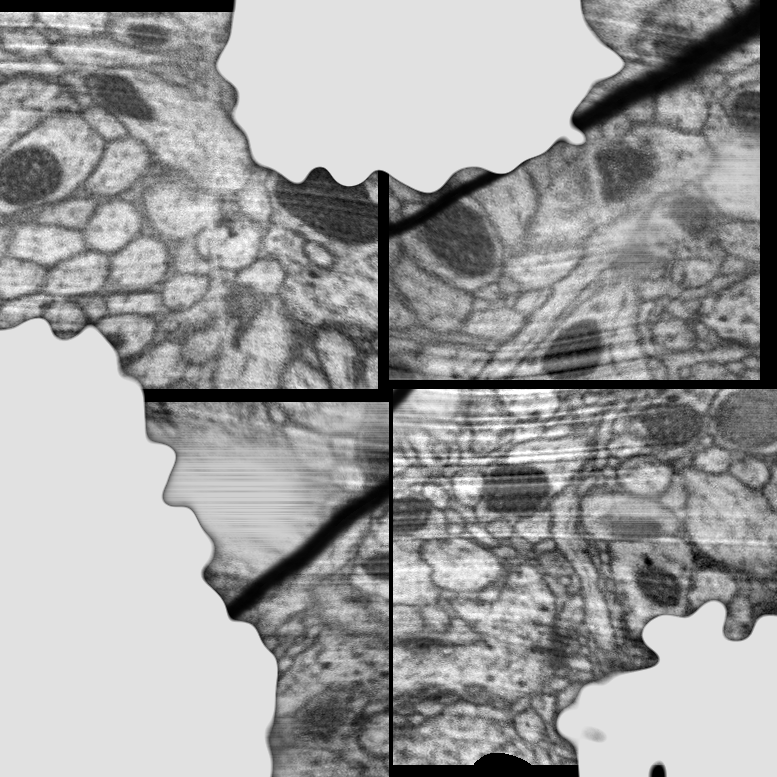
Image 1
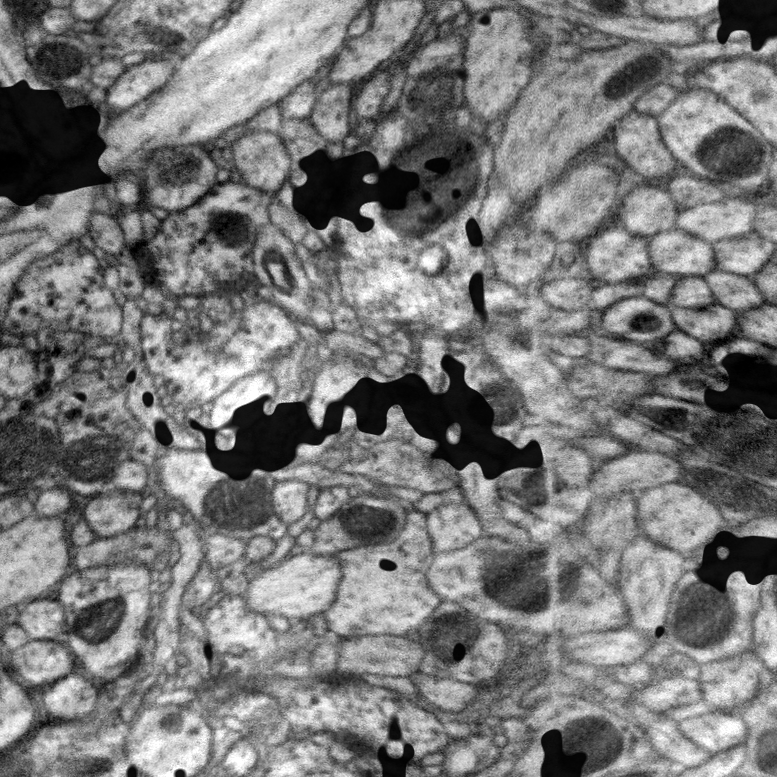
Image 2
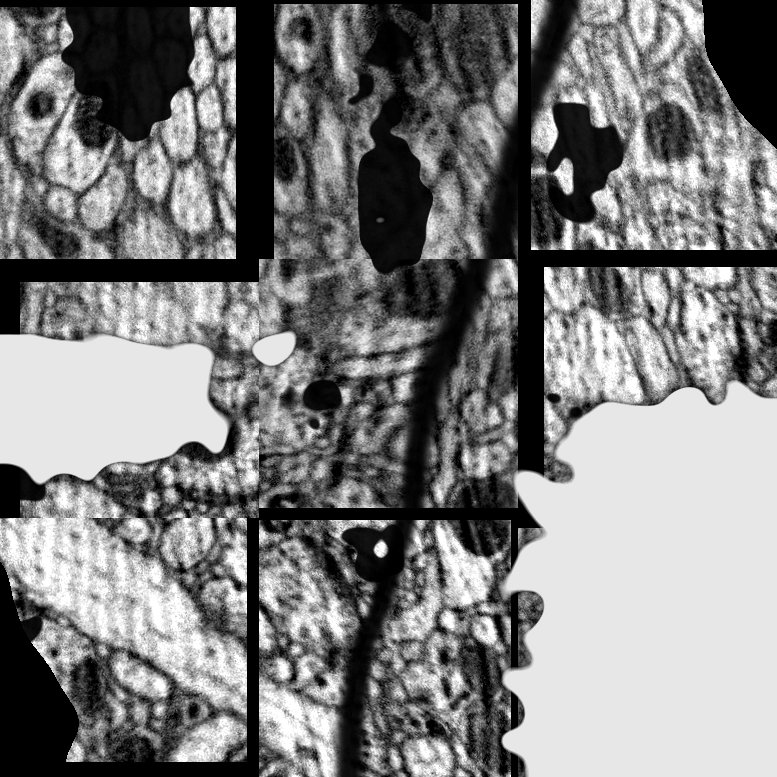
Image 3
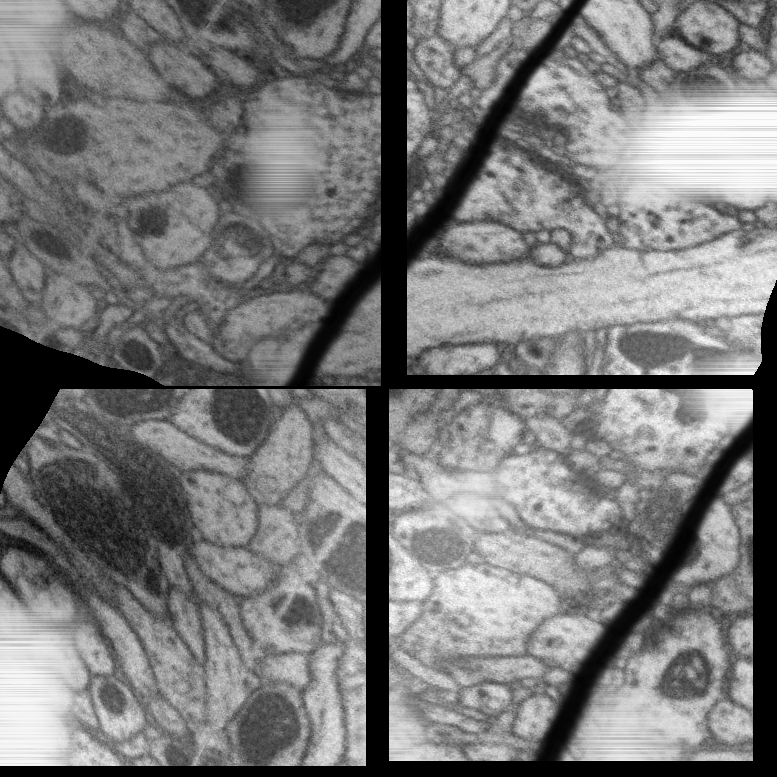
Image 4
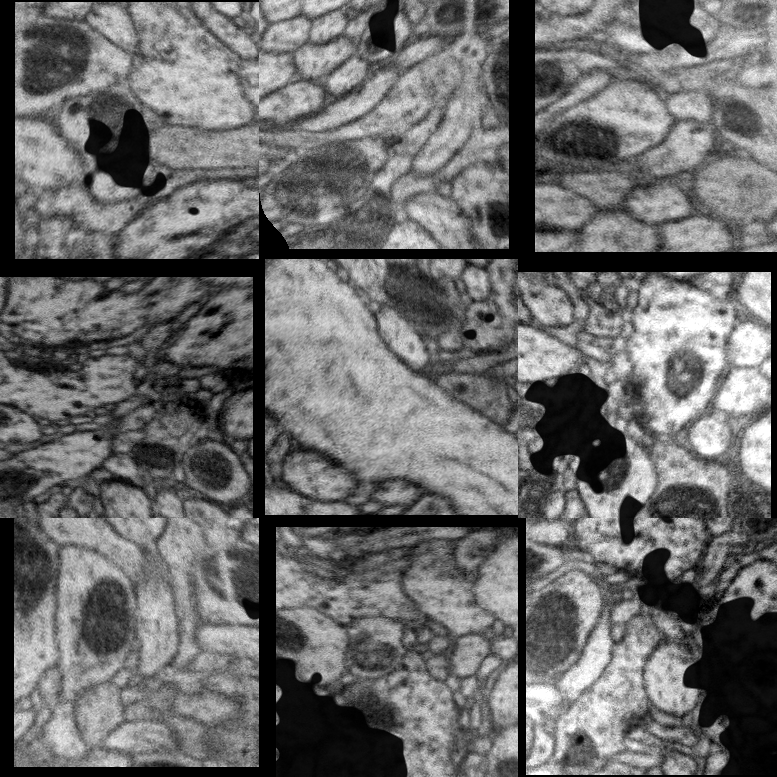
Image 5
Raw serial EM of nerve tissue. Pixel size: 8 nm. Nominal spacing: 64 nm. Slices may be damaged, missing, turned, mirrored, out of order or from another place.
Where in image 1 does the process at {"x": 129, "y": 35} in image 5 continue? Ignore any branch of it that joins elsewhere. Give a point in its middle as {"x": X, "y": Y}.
{"x": 684, "y": 105}

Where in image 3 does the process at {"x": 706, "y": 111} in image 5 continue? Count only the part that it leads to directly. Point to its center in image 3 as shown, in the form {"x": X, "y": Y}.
{"x": 61, "y": 202}

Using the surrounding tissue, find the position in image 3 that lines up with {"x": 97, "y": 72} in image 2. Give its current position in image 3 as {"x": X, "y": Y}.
{"x": 138, "y": 716}

